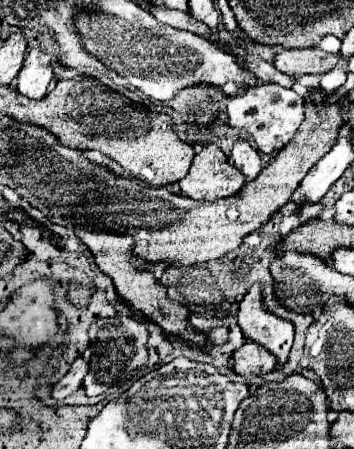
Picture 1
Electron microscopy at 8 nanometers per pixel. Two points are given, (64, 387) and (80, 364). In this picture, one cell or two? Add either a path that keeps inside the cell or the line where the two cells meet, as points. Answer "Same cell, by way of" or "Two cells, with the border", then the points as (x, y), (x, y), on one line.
Same cell, by way of (68, 391)

